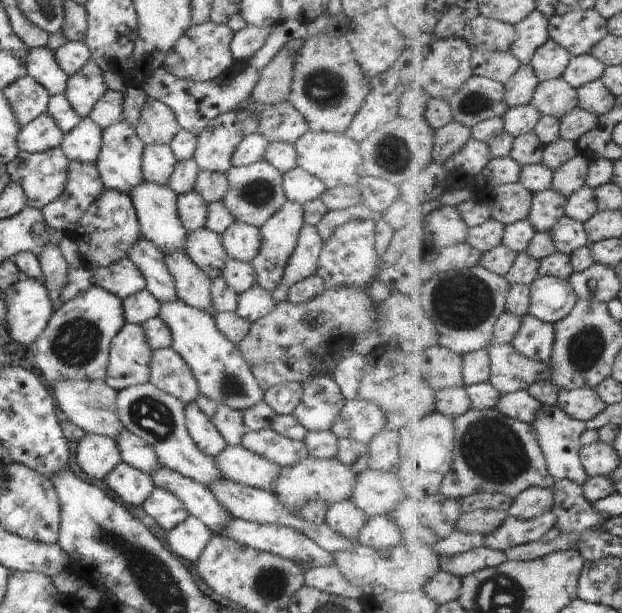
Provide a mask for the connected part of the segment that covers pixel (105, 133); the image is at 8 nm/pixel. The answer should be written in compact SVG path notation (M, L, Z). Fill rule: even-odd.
M123 118L102 130L102 143L94 165L97 167L102 183L108 189L128 194L133 185L144 180L142 175L142 154L145 145L136 130Z

